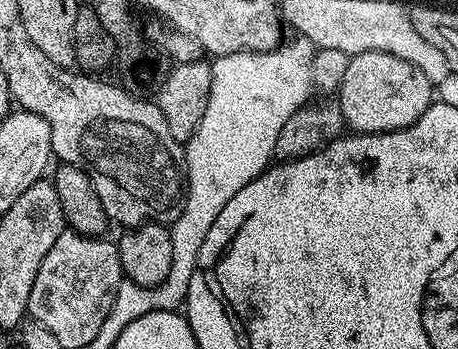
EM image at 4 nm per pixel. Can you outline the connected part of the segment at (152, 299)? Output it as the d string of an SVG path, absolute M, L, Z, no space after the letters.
M300 36L294 39L269 51L241 51L212 59L213 79L207 112L203 112L199 128L195 128L189 141L184 143L187 189L183 212L172 222L169 231L173 249L171 272L158 286L140 286L122 280L103 326L113 326L113 330L123 332L131 320L147 316L147 312L180 311L184 307L191 272L195 272L195 260L199 260L199 248L203 248L211 224L215 224L227 200L231 200L239 188L247 188L247 184L274 161L273 149L283 124L310 101L309 90L314 89L311 63L315 47Z

